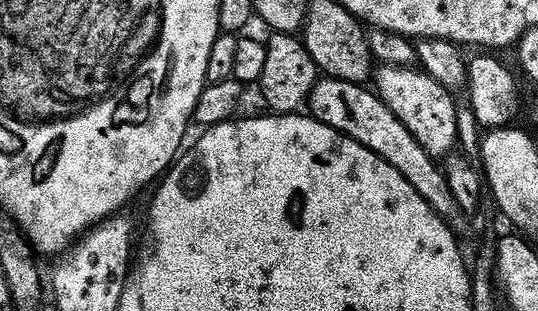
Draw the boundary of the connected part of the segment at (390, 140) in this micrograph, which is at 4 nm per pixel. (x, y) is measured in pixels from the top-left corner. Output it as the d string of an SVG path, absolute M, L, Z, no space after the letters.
M323 76L310 96L309 116L356 139L356 143L368 147L368 151L372 151L376 155L380 155L380 159L392 163L392 167L396 167L396 171L400 171L400 175L404 175L404 179L408 179L408 183L412 183L412 187L416 187L416 191L429 194L431 192L430 165L432 165L432 158L428 155L428 151L424 151L424 147L420 147L420 143L416 143L412 131L408 131L408 127L404 127L404 123L400 123L400 119L396 119L396 115L392 115L392 111L384 104L377 92L373 88L366 88L370 87L365 84L357 85L351 81Z

